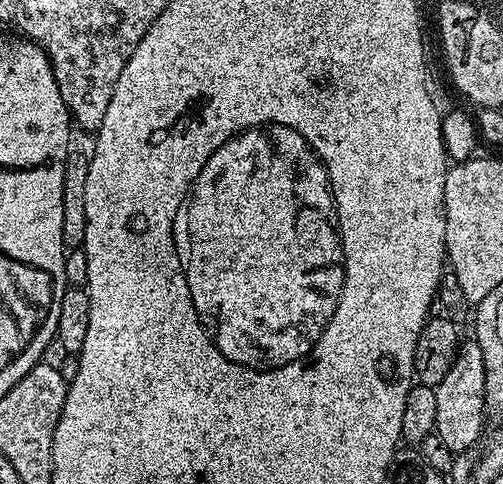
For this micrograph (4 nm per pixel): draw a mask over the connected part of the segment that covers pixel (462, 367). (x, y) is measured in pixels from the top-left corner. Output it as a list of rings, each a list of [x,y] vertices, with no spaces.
[[[473,338],[462,341],[449,373],[435,388],[437,394],[437,422],[435,434],[449,447],[453,454],[463,454],[479,438],[483,422],[487,420],[484,406],[485,364],[480,344]]]

